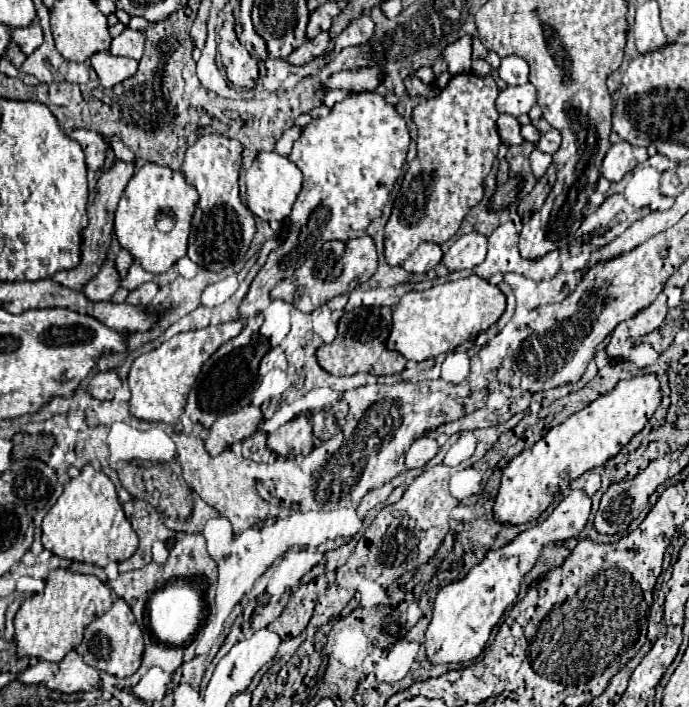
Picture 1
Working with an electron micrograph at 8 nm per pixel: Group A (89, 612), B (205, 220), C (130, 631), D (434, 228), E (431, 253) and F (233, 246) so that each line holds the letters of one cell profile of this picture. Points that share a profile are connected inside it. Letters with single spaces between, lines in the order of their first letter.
A
B F
C
D
E

